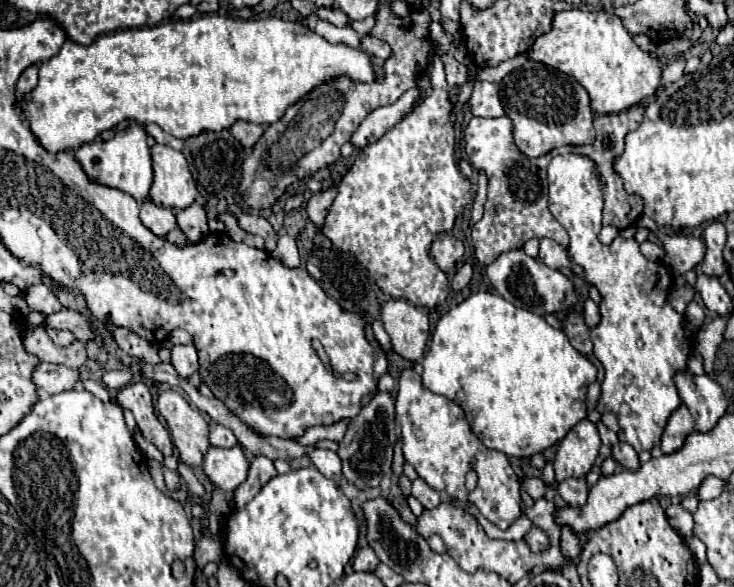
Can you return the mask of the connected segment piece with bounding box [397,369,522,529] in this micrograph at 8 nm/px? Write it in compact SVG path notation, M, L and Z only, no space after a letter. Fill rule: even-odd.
M413 369L404 370L398 380L397 422L401 425L403 455L419 477L433 489L445 491L459 501L477 505L481 515L497 527L507 529L521 517L520 482L507 455L487 449L471 431L463 409L443 395L435 395L423 387L421 375ZM437 411L437 413L435 413ZM469 471L477 473L477 487L469 491L465 477Z

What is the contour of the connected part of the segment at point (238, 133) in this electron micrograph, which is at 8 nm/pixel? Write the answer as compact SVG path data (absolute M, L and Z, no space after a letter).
M237 121L229 131L243 147L253 147L259 141L259 137L263 135L265 127L257 125L257 123L249 123L249 121Z

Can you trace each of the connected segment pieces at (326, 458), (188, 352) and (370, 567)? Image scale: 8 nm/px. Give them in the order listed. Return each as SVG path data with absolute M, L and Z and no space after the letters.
M315 449L311 455L313 465L331 481L339 483L339 479L343 477L341 473L341 459L337 455L337 451L329 451L329 449Z
M175 345L175 347L171 349L171 353L173 353L171 363L173 363L173 367L177 369L177 373L179 373L181 377L187 379L189 375L193 375L193 373L199 369L197 351L195 351L193 345Z
M363 547L355 553L353 557L353 569L355 571L375 571L375 567L379 565L377 555L373 553L371 547Z

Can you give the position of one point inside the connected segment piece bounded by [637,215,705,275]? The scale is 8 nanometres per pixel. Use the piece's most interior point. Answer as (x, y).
(682, 252)

